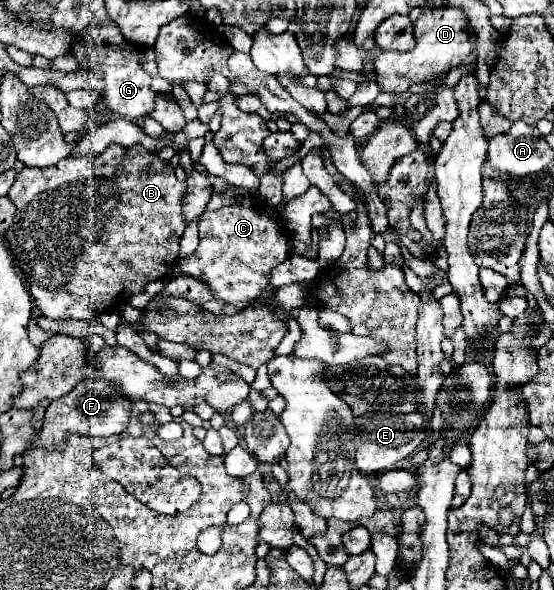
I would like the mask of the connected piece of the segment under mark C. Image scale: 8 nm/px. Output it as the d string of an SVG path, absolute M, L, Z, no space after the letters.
M224 206L200 218L200 244L196 252L178 260L182 274L204 282L216 300L226 304L252 302L268 288L270 270L290 256L290 236L260 206Z

